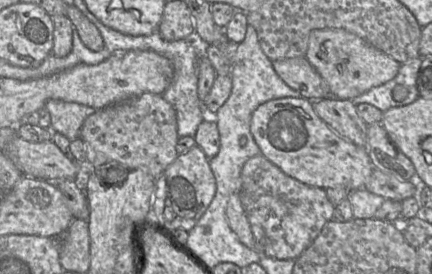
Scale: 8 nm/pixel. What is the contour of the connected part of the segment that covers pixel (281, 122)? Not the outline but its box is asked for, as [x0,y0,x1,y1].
[250,97,374,189]

